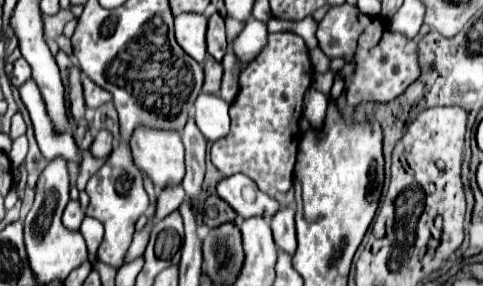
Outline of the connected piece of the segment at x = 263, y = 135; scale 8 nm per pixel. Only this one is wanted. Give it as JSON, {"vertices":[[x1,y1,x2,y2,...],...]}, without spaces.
{"vertices":[[291,32,269,34,265,52,261,52,261,56,257,56,257,60,253,60,253,64,249,64,241,72,241,78,239,78,241,90,229,110,231,132,221,140,213,142,213,148,211,148,211,160,223,176,245,174,257,184,259,190,267,192,269,196,287,192,293,186,293,166,295,166,295,156,299,146,299,140,295,138,295,134,299,134,303,96,311,86,311,78,313,78,313,70,311,70,311,62,309,62,309,54,303,38]]}

